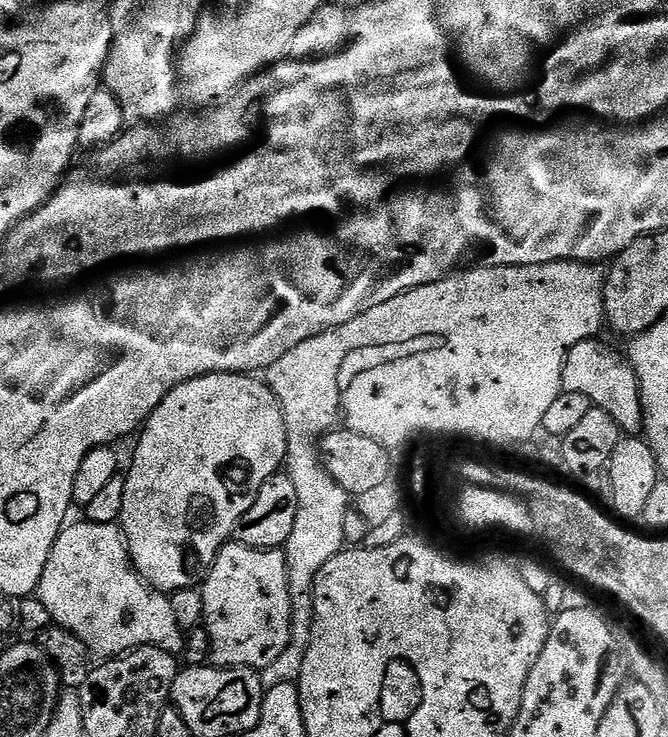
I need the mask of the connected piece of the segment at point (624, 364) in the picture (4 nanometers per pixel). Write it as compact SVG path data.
M598 338L584 340L568 351L564 360L561 391L583 394L590 398L593 407L606 410L614 418L621 431L632 434L643 425L643 408L640 398L640 383L631 363Z

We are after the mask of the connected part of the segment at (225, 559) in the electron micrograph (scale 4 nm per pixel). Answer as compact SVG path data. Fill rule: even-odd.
M229 542L221 546L216 560L212 564L202 585L204 594L204 618L203 627L208 627L208 640L212 643L212 652L216 655L215 663L226 668L250 668L253 670L262 670L270 666L286 650L286 646L292 643L292 599L290 598L290 586L288 585L288 560L284 557L283 551L275 548L251 548L245 544Z

